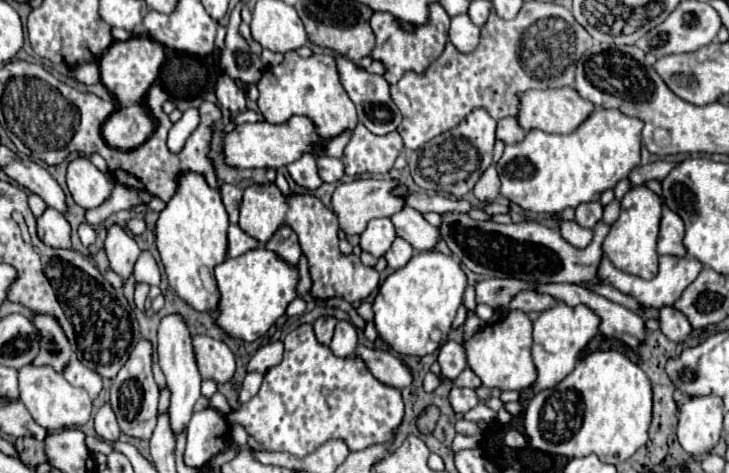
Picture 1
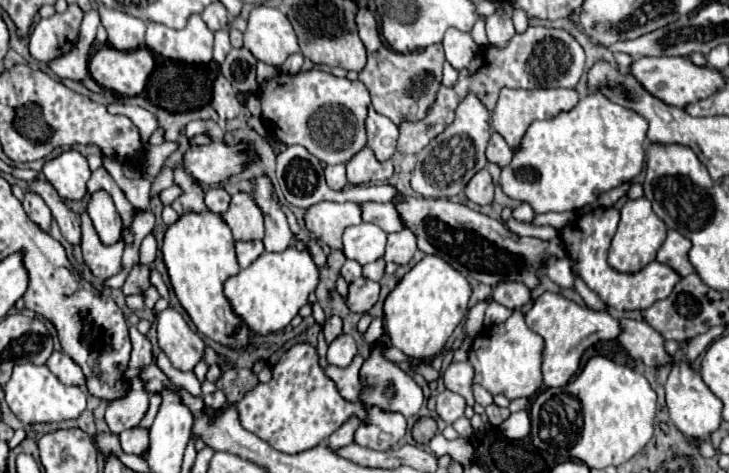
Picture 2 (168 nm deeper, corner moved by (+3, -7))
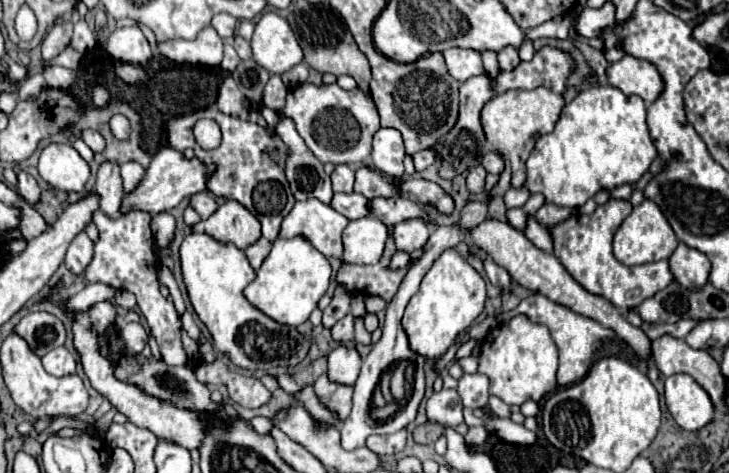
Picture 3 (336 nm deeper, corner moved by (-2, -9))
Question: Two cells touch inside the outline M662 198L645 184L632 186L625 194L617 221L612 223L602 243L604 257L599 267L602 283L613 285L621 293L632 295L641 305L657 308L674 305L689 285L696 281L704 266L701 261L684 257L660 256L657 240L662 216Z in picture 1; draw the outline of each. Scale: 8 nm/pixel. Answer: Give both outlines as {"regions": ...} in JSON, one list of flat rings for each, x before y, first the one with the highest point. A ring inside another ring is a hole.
{"regions":[[[645,184,632,186,625,194,617,221,612,223,602,243,603,254,616,269,642,279,652,279,659,271,657,240,662,216,662,198]],[[685,254,684,257,664,255,660,256,657,275,652,279,642,279,636,275,629,275,629,273,616,269,611,261,607,259,607,256,604,256,599,267,599,277,602,283,613,285,621,293,632,295,641,305,660,310,660,307,665,305,674,305,675,301,683,296,683,292,689,288,689,285,696,281,703,268,701,261,689,256,689,254]]]}

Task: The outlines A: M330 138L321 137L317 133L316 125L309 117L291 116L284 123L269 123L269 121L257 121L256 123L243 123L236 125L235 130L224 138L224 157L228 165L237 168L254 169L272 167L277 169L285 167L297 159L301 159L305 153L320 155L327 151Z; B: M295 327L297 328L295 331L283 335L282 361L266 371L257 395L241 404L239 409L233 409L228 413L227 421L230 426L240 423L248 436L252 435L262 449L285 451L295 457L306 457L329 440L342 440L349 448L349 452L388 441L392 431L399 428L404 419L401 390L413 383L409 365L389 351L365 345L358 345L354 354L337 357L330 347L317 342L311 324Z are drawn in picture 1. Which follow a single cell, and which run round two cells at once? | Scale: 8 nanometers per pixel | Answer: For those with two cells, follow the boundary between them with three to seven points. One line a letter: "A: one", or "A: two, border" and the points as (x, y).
A: one
B: two, border (354, 354), (366, 364), (368, 370), (378, 380), (400, 390)

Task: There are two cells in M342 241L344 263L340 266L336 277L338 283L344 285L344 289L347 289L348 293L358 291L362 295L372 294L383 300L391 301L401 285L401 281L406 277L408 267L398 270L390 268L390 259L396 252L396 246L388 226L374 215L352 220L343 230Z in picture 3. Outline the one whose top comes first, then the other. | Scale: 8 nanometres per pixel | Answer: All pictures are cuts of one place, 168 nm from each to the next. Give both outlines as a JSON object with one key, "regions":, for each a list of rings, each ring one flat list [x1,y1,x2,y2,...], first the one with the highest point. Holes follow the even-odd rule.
{"regions":[[[374,215,349,221,342,234,344,263,375,265,383,258,389,237,388,226]],[[389,237,384,247,383,258,375,265,361,266,342,263,336,277,338,283,344,285,348,293,358,291,362,295,372,294,391,301,408,270,408,267,398,270,390,268,390,259,395,252,393,237]]]}

